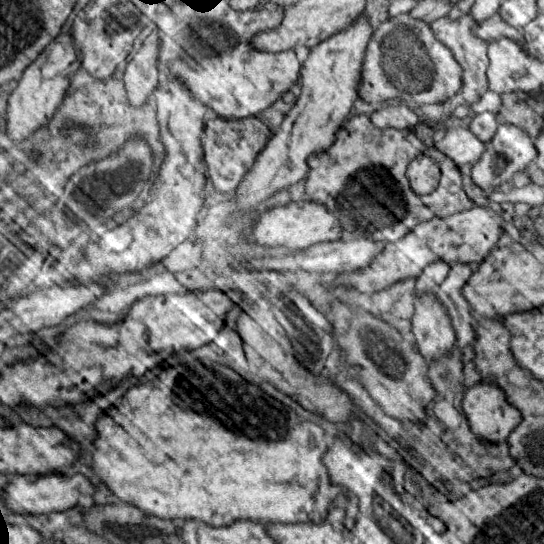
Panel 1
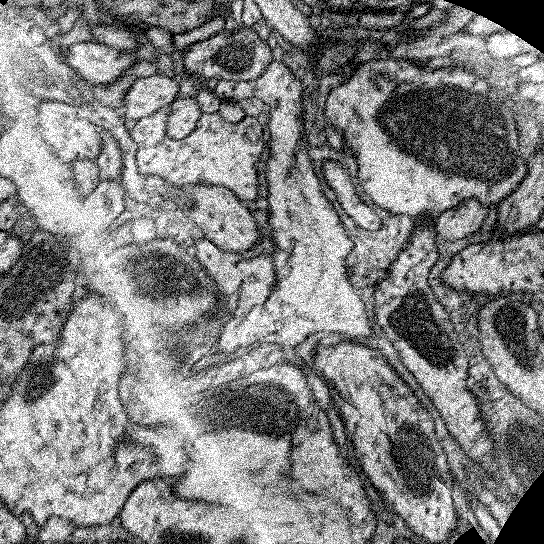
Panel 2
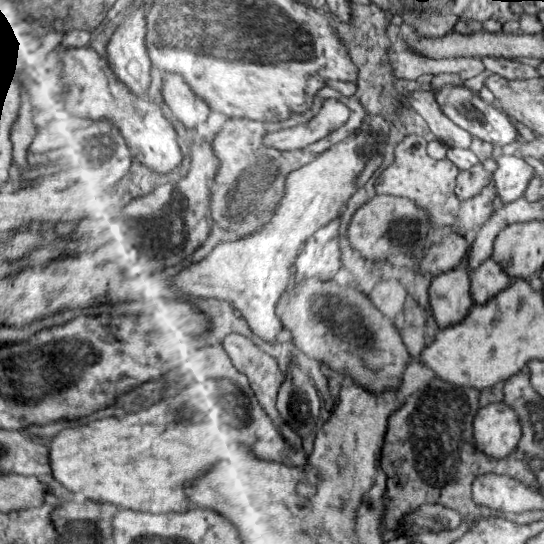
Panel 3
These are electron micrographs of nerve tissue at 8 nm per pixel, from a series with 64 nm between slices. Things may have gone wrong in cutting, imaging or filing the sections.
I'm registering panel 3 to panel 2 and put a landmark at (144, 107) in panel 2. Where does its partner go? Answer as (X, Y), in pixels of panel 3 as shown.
(503, 186)

